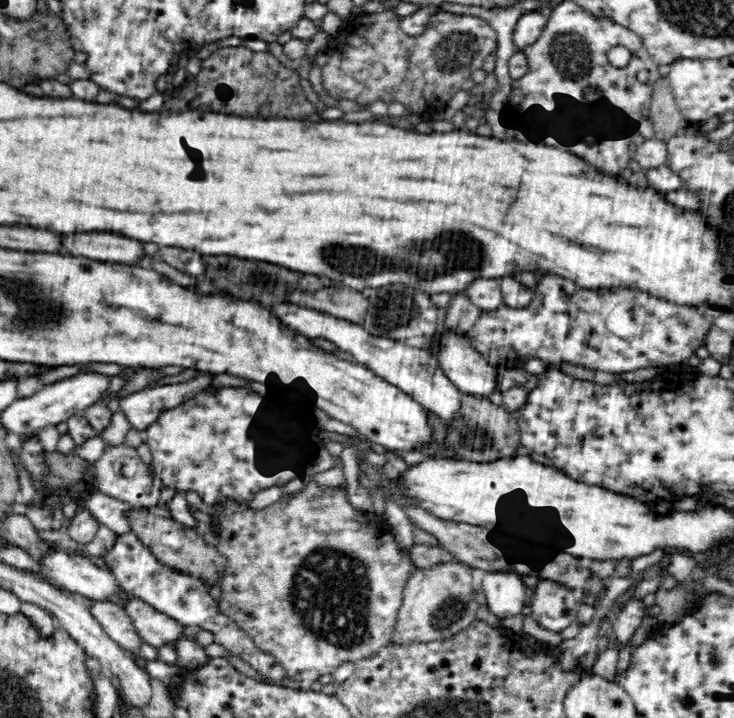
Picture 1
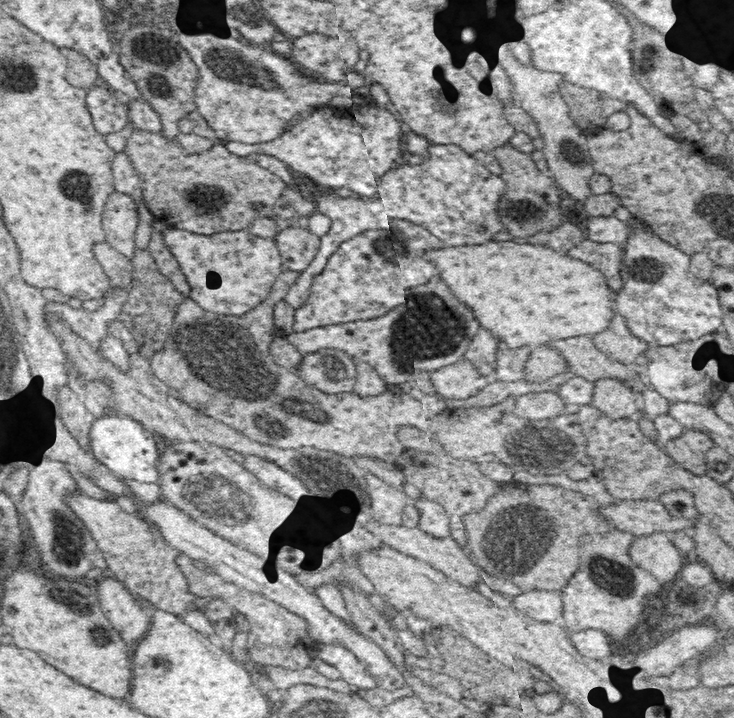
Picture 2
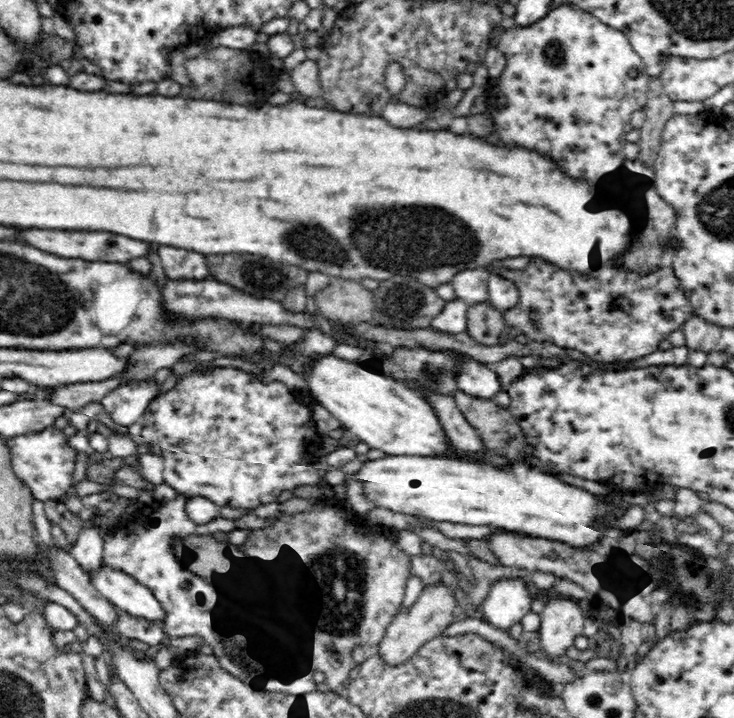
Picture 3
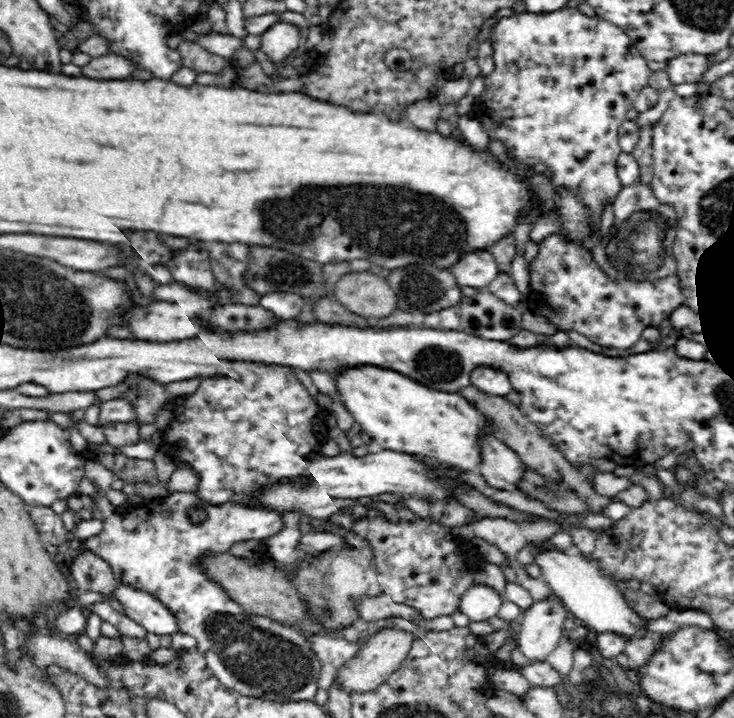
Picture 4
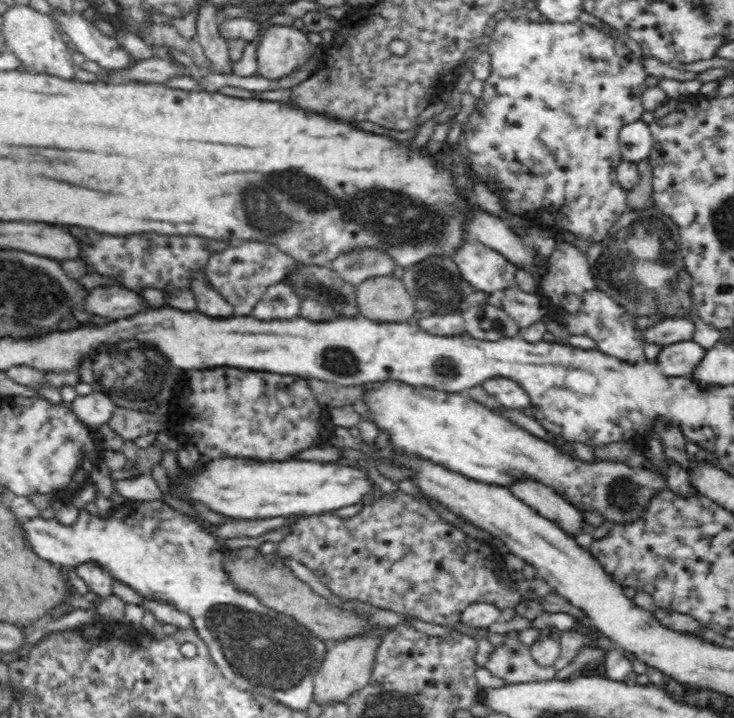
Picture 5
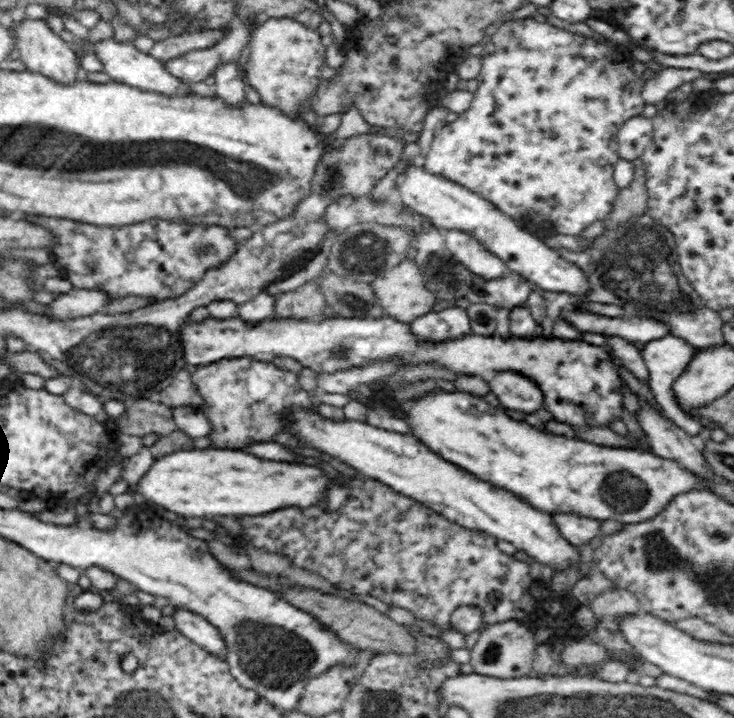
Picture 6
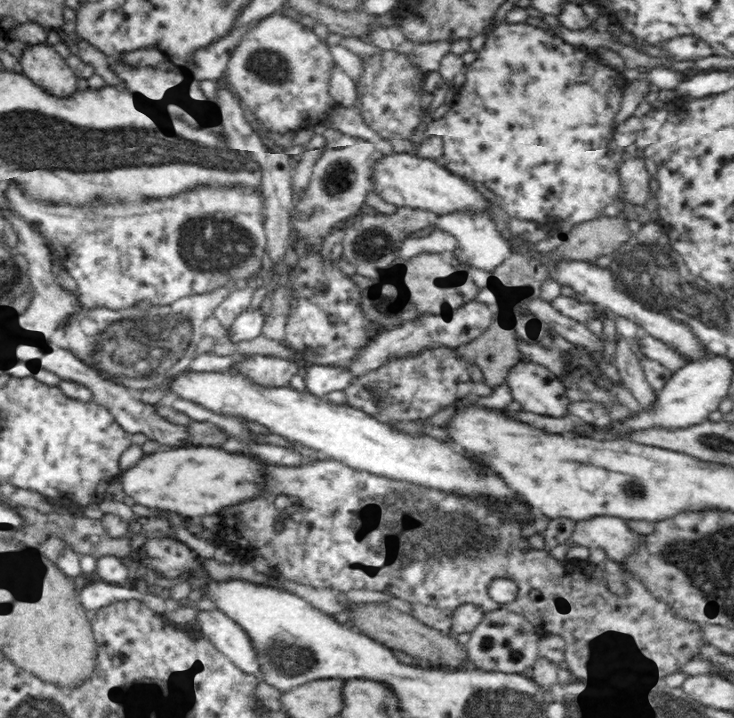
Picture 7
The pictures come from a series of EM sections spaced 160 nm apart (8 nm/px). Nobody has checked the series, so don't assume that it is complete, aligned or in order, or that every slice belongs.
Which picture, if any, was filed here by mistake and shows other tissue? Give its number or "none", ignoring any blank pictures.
2

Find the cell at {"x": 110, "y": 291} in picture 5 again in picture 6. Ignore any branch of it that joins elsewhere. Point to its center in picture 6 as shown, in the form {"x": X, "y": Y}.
{"x": 72, "y": 304}

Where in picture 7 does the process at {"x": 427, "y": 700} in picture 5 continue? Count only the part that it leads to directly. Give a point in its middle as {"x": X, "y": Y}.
{"x": 371, "y": 709}

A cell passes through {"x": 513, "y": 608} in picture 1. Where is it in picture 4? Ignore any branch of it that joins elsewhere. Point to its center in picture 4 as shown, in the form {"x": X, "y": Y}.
{"x": 482, "y": 603}

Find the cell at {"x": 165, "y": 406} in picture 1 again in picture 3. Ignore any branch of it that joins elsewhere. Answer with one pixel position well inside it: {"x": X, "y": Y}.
{"x": 126, "y": 405}

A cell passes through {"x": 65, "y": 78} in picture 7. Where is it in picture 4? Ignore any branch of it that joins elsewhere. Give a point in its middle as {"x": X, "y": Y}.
{"x": 28, "y": 26}

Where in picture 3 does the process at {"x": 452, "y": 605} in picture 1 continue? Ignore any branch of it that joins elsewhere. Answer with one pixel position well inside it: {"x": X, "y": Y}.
{"x": 434, "y": 612}

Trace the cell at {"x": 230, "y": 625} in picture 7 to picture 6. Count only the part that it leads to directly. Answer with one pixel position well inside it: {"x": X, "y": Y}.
{"x": 202, "y": 633}

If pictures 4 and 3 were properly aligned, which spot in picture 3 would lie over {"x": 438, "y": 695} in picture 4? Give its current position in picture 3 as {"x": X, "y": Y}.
{"x": 441, "y": 689}

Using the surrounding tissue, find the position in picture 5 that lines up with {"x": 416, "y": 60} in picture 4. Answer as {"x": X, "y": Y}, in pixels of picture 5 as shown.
{"x": 422, "y": 68}

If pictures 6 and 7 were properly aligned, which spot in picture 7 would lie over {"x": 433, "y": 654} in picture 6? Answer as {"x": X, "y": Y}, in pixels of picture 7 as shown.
{"x": 442, "y": 653}

